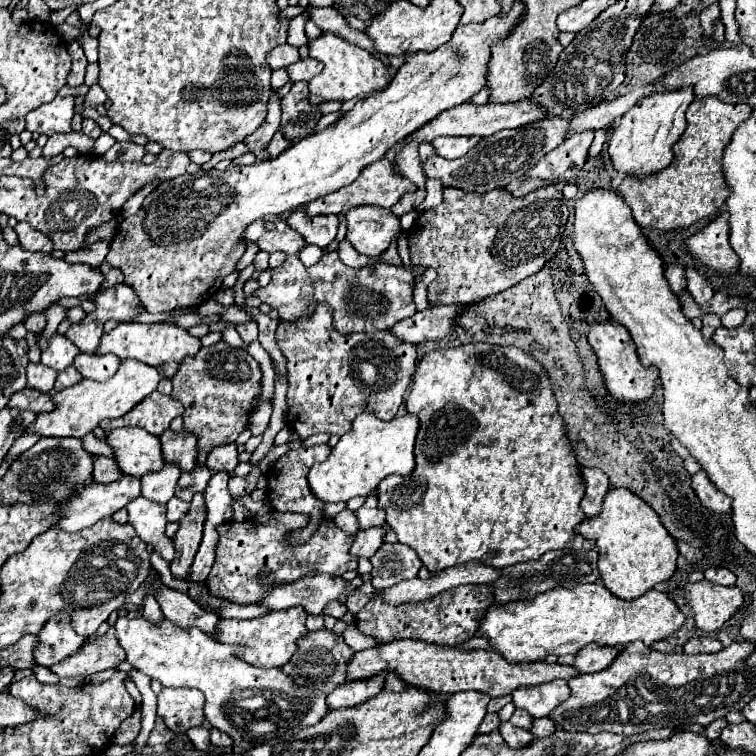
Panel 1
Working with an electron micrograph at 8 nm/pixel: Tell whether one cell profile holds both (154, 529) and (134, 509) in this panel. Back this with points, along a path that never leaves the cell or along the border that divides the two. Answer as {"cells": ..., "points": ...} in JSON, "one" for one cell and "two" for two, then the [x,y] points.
{"cells":"one","points":[[143,519]]}

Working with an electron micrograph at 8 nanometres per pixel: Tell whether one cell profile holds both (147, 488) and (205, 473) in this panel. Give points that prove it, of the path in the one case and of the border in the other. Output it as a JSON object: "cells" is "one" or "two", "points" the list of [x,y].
{"cells":"two","points":[[174,496],[176,485],[178,484],[178,479],[180,478],[180,475],[183,472]]}

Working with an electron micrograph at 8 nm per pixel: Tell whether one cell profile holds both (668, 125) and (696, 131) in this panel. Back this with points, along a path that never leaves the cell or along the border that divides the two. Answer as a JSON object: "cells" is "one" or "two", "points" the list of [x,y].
{"cells":"two","points":[[649,176],[663,171],[672,162],[672,147],[676,141],[681,139],[682,133],[686,130],[687,121],[685,114],[690,103],[695,98]]}

